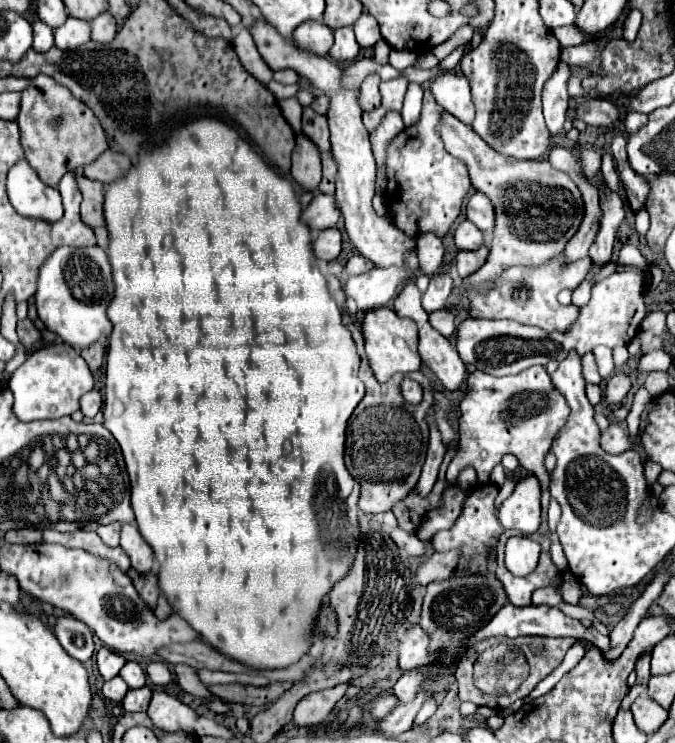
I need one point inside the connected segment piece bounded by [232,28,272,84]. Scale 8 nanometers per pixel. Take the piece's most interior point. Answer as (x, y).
(243, 44)

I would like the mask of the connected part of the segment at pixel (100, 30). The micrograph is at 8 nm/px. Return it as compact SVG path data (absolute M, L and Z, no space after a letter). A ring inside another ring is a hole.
M102 12L100 16L96 16L92 22L92 40L94 42L100 42L100 44L108 44L114 36L116 36L116 20L110 12Z

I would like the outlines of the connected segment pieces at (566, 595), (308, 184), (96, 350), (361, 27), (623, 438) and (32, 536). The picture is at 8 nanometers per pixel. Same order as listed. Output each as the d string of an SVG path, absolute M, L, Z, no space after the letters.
M565 581L564 584L562 583L561 591L564 601L571 605L577 605L583 596L583 588L579 583L572 584Z
M296 134L296 148L292 154L292 178L306 190L316 190L320 184L322 168L320 168L320 152L316 144L304 136Z
M94 342L92 346L82 348L80 354L82 354L82 358L86 360L88 368L94 372L94 370L98 370L98 368L102 366L102 362L104 362L104 344L102 344L102 342Z
M364 10L362 16L356 20L354 34L362 48L372 48L382 38L380 30L378 30L378 22L374 20L374 16L368 10Z
M610 424L606 430L600 430L600 446L608 454L622 454L634 448L634 444L636 440L620 424Z
M32 528L9 530L4 534L8 544L36 544L42 542L42 531Z

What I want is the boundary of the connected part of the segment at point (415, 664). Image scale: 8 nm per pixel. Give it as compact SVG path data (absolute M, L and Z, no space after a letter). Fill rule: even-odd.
M410 626L398 646L398 664L402 670L414 670L428 664L432 654L428 652L428 636L420 626Z

